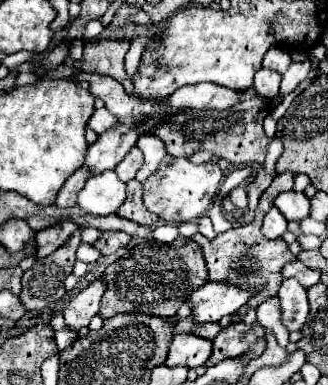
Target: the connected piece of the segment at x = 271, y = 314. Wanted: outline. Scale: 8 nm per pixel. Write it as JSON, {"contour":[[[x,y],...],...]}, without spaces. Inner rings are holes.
{"contour":[[[271,297],[271,299],[267,299],[263,305],[257,307],[257,321],[259,321],[263,327],[267,327],[267,329],[271,329],[271,331],[275,333],[277,343],[279,343],[281,347],[285,347],[285,345],[289,343],[289,333],[287,333],[287,329],[281,325],[281,305],[279,305],[279,299],[277,299],[277,297]]]}

